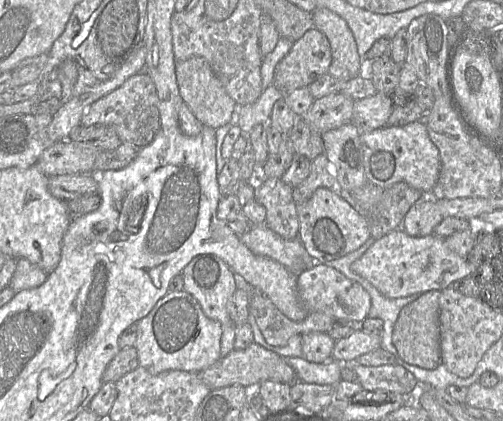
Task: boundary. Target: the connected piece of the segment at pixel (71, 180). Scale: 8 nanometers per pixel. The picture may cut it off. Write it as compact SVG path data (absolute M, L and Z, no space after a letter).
M67 174L49 177L50 193L61 200L98 194L98 183L91 174Z

